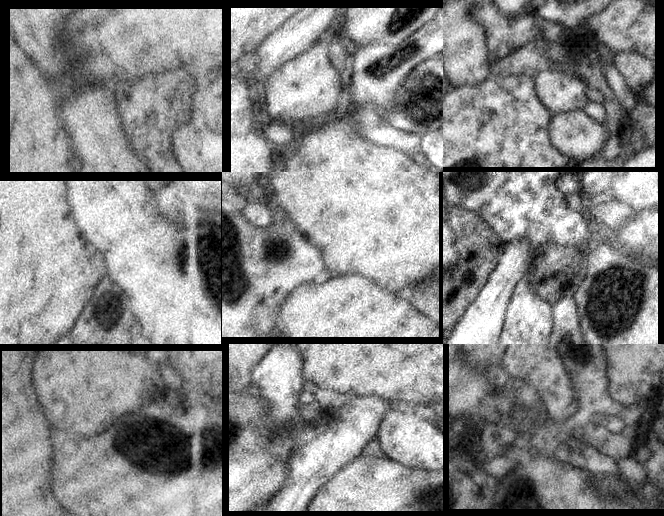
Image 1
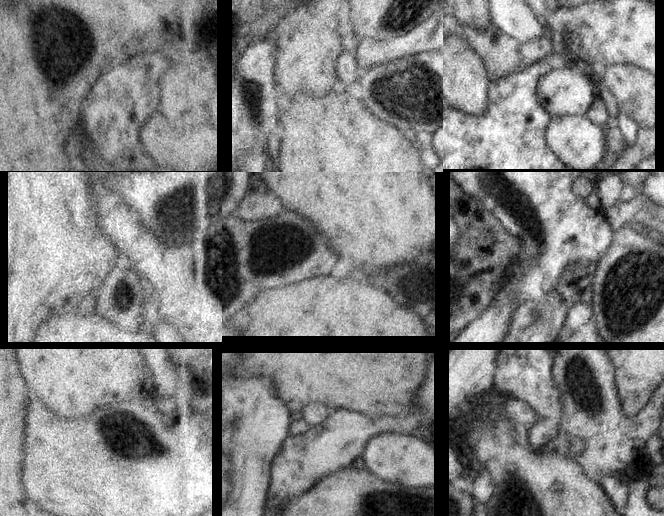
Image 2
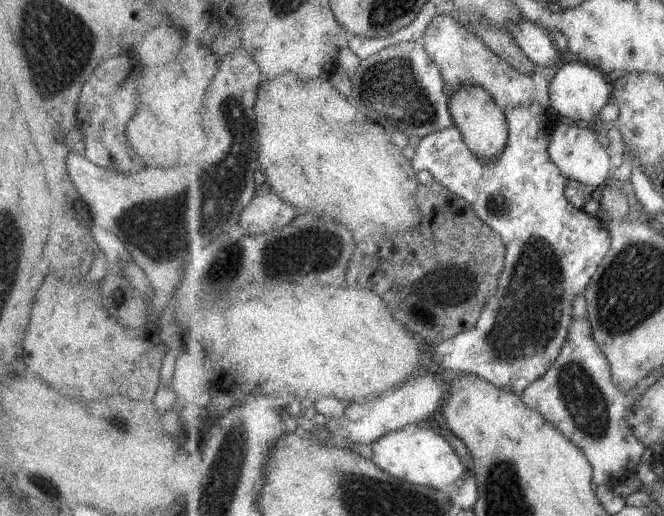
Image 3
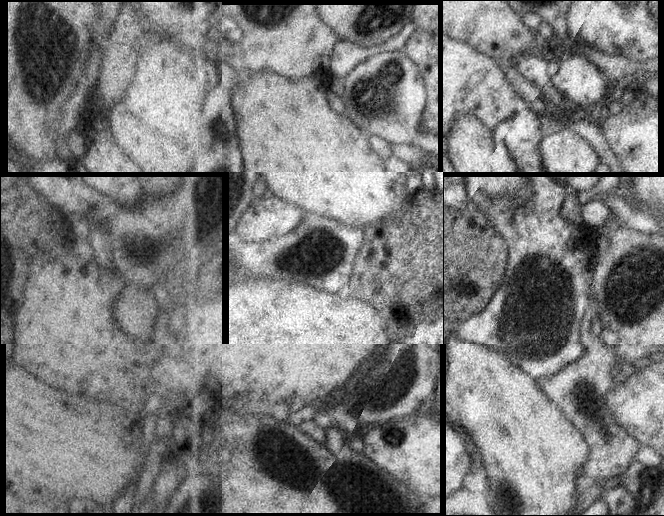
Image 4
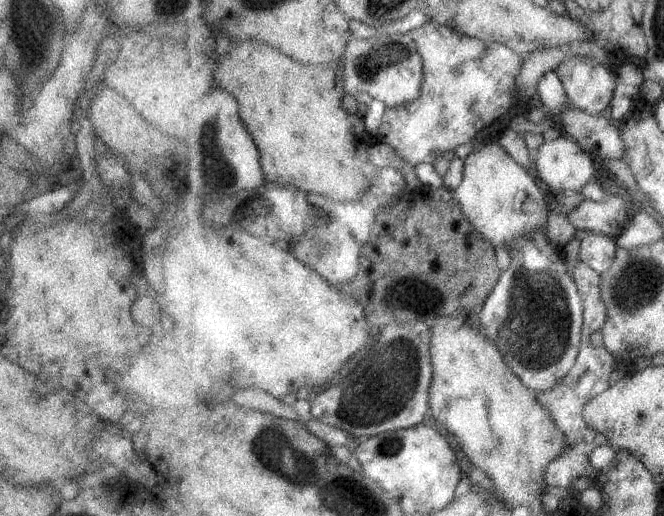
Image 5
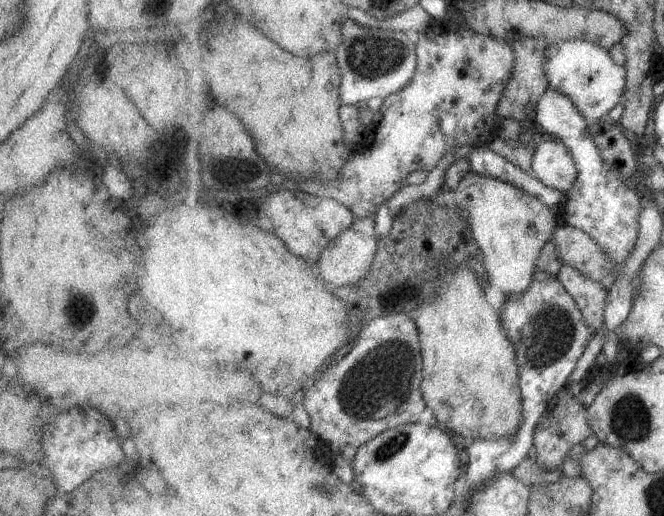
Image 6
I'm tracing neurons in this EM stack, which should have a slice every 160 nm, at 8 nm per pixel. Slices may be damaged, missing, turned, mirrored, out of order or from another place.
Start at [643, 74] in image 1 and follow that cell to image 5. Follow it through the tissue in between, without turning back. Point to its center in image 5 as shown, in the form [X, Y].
[661, 175]

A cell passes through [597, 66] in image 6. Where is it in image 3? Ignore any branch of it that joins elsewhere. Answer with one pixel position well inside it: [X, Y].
[579, 92]

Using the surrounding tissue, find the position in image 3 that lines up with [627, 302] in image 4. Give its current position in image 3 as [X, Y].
[622, 304]

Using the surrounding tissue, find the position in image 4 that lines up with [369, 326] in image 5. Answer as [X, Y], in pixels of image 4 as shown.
[372, 332]

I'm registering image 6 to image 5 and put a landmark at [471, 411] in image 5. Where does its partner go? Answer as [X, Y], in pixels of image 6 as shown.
[471, 411]

